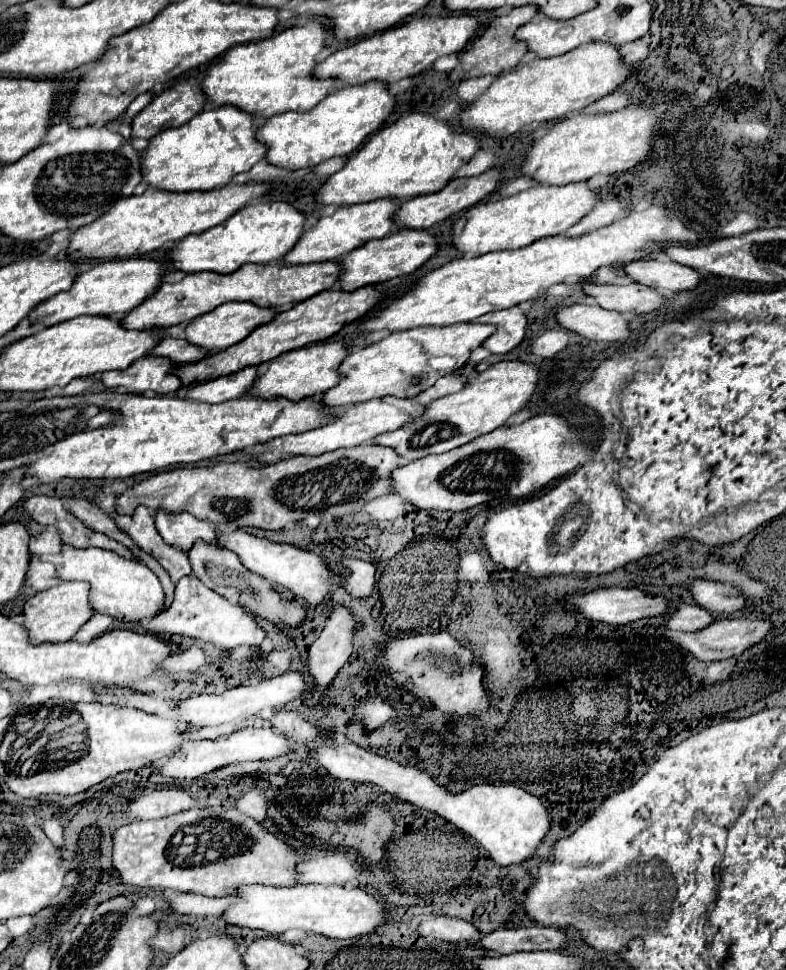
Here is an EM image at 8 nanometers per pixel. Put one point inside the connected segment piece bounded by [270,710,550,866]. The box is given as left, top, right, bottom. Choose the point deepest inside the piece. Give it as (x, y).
(509, 823)

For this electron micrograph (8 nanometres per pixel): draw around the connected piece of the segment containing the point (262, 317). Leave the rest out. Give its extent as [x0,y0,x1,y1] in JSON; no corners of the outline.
[186,302,274,352]

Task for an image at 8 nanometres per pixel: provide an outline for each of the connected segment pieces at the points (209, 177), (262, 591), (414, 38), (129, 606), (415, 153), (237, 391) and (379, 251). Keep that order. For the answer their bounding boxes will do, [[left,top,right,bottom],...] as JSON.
[[142,106,264,192],[188,540,308,628],[314,14,478,86],[40,544,164,622],[316,114,478,206],[182,366,258,404],[338,230,436,292]]

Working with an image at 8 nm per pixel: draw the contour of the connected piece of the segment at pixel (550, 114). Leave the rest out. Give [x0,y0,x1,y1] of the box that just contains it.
[460,42,630,138]

